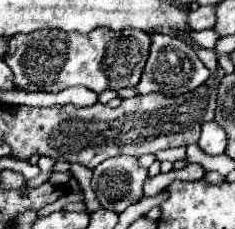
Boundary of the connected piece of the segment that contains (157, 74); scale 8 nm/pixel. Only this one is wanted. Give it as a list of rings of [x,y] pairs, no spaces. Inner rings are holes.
[[[148,30],[150,38],[150,54],[146,60],[146,66],[142,70],[142,78],[138,86],[134,88],[136,94],[152,94],[162,92],[166,96],[178,96],[184,92],[190,92],[206,82],[210,76],[208,68],[198,60],[198,56],[192,52],[188,44],[184,44],[178,38],[172,38],[168,34],[158,34],[158,30]]]

